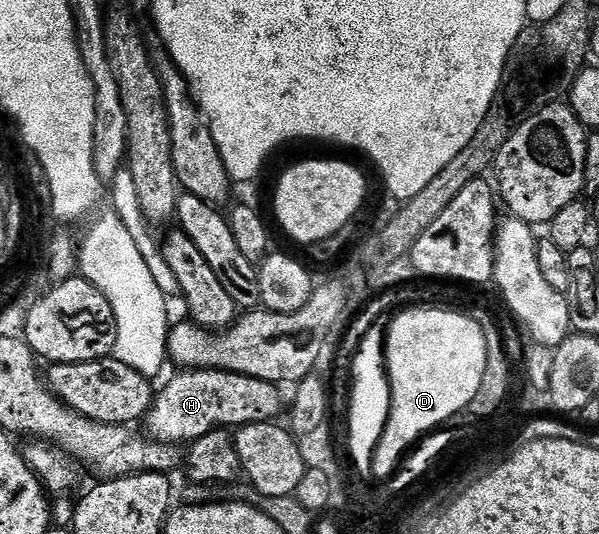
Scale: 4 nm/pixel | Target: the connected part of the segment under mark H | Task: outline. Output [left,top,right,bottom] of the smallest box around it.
[144,369,282,445]

